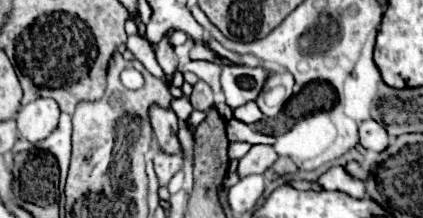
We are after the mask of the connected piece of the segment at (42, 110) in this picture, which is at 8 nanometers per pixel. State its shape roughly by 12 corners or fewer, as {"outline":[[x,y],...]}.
{"outline":[[52,98],[26,104],[16,116],[20,136],[32,144],[58,126]]}

